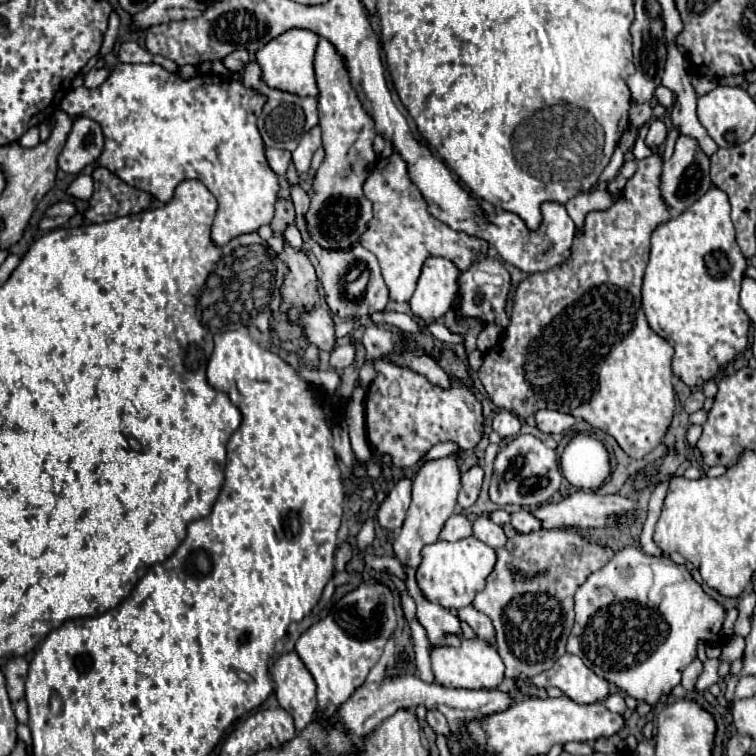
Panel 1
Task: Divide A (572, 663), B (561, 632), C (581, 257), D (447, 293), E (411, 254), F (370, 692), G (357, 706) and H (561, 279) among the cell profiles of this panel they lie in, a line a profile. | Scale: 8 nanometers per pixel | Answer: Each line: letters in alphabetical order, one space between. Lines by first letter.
A
B
C H
D
E
F G

